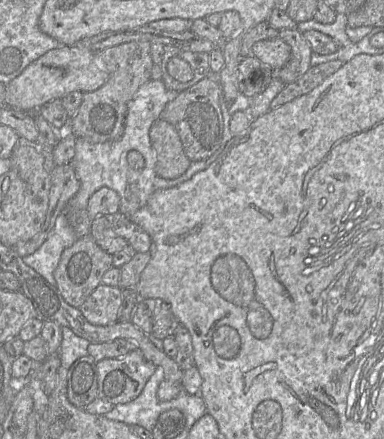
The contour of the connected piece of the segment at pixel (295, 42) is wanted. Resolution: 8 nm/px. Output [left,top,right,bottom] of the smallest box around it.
[274,27,313,85]

